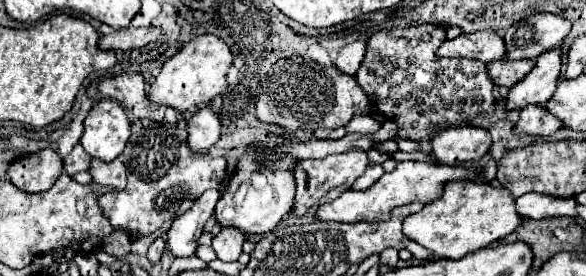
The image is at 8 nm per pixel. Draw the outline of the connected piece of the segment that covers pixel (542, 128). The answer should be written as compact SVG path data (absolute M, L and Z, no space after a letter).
M527 106L521 110L521 118L515 124L515 134L549 136L555 130L559 130L561 126L563 126L563 122L559 122L559 118L555 118L553 114L547 114L543 110L543 106Z

